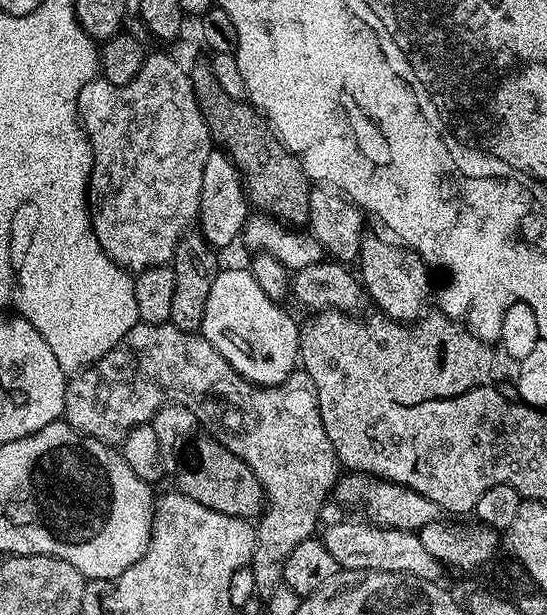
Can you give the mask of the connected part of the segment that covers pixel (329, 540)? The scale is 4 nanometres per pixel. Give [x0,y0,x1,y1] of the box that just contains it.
[323,520,443,581]

